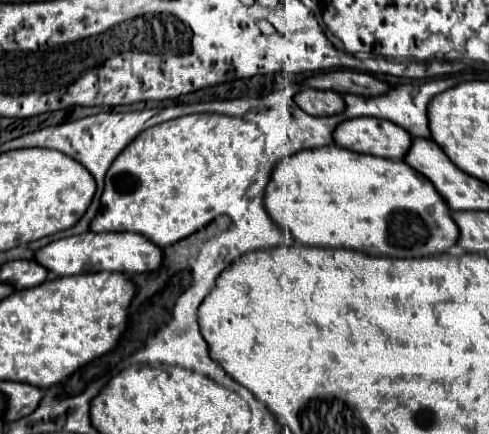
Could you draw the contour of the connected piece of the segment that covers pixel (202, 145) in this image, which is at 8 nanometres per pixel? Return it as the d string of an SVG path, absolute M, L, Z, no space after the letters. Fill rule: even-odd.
M190 114L190 116L184 116L184 118L176 118L176 120L170 120L170 122L162 122L162 124L158 124L158 126L152 126L152 128L148 128L146 132L138 134L136 140L130 142L130 144L120 152L120 156L112 162L112 166L108 168L108 174L106 174L106 188L104 188L104 192L102 192L102 198L100 198L102 208L98 210L96 218L92 220L90 230L92 230L92 232L136 232L136 234L146 236L150 242L154 242L154 244L160 246L160 248L170 246L170 244L174 244L174 242L178 242L178 240L182 240L182 238L186 238L186 236L190 236L190 234L194 234L196 230L204 228L204 226L210 224L216 216L224 214L226 208L228 208L228 204L232 204L232 202L244 204L244 202L250 200L248 192L250 192L250 184L254 184L254 176L256 176L256 172L258 172L258 164L260 164L260 154L262 154L262 150L264 150L264 134L262 134L254 124L250 124L250 122L246 122L246 120L240 120L240 118L222 116L222 114ZM112 220L120 220L120 224L122 224L120 228L122 228L122 230L108 228L108 226L110 226L108 222L112 222Z

